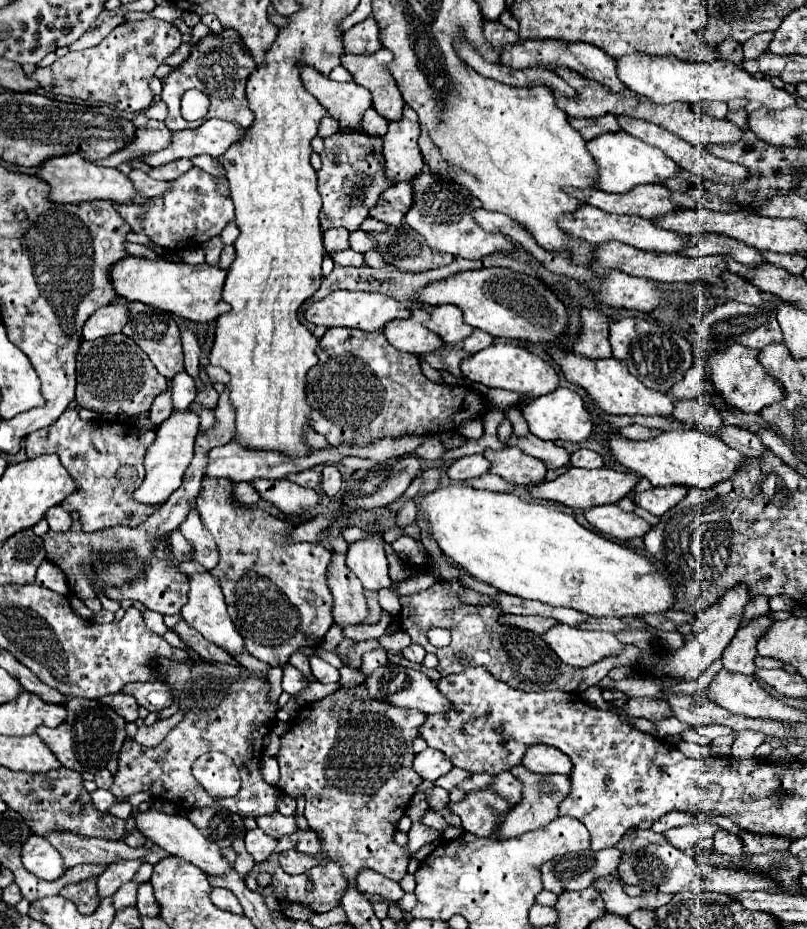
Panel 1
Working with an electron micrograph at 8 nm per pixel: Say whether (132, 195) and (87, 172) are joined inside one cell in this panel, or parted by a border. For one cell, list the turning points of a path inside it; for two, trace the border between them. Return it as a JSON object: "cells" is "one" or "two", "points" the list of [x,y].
{"cells":"one","points":[[106,187]]}

